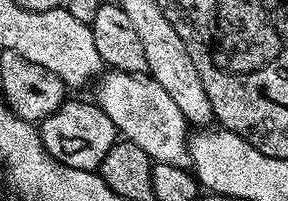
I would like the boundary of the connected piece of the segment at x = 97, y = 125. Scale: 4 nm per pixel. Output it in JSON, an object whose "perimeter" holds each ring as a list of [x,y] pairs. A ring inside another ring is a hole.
{"perimeter":[[[72,98],[65,99],[62,107],[54,110],[54,114],[39,121],[38,127],[44,148],[52,157],[74,170],[87,172],[99,169],[102,158],[110,154],[110,146],[114,146],[118,139],[114,122],[110,122],[110,118],[99,104],[95,102],[87,104],[84,100]]]}

